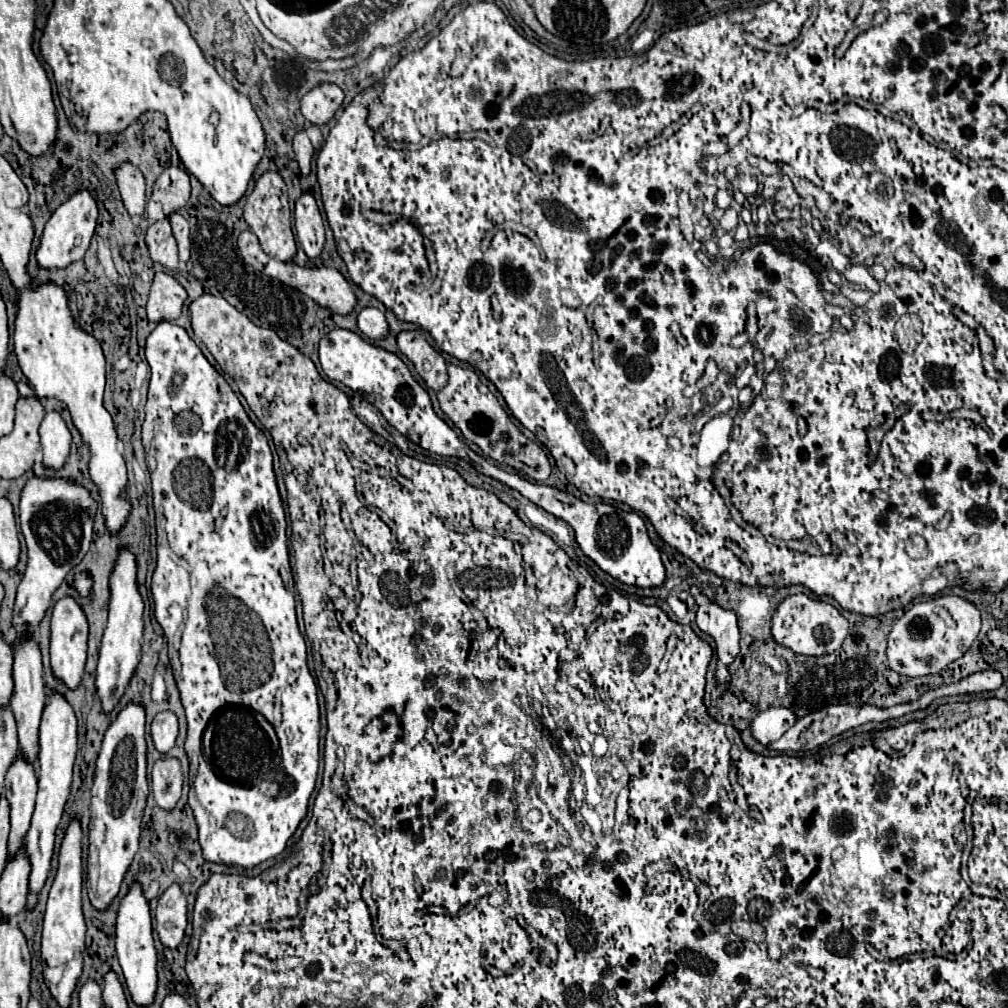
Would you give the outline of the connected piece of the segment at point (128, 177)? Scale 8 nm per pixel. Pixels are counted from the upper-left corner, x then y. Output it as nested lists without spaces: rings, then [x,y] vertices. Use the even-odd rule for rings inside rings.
[[[125,161],[115,169],[117,187],[125,209],[131,217],[137,217],[145,209],[145,177],[139,167]]]

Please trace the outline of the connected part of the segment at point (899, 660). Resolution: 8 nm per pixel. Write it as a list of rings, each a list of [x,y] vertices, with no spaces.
[[[945,595],[917,603],[893,625],[889,633],[887,643],[889,667],[895,673],[907,677],[935,675],[969,651],[975,637],[979,635],[979,629],[981,629],[979,609],[957,595]]]

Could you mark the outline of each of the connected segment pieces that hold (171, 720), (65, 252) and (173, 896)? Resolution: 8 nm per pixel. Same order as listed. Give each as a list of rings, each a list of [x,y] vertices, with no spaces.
[[[163,711],[159,715],[155,715],[153,723],[151,723],[151,739],[155,749],[165,755],[171,751],[171,747],[175,745],[177,739],[177,717],[171,711]]]
[[[89,191],[75,193],[63,205],[59,205],[57,211],[47,221],[43,235],[41,235],[41,243],[35,253],[37,265],[43,269],[65,269],[71,263],[79,261],[89,249],[91,237],[95,233],[95,223],[97,223],[97,203],[91,197],[91,193]]]
[[[173,883],[157,901],[155,911],[155,929],[159,933],[159,939],[165,947],[175,949],[187,927],[187,899],[179,887],[179,883]]]

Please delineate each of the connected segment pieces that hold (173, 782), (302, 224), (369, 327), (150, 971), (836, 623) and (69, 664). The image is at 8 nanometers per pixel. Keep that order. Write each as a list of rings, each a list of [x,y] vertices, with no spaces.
[[[161,757],[151,771],[151,787],[157,805],[165,811],[173,811],[181,797],[181,785],[183,773],[179,761],[173,757]]]
[[[303,193],[295,203],[295,229],[297,241],[301,243],[307,257],[315,259],[325,243],[325,227],[315,197],[309,193]]]
[[[375,307],[361,309],[361,313],[357,317],[357,325],[359,325],[359,331],[373,341],[383,339],[389,331],[389,325],[387,325],[387,319],[385,319],[383,311],[379,311]]]
[[[135,883],[131,891],[127,893],[127,897],[121,901],[119,915],[117,915],[115,943],[117,943],[117,959],[123,969],[123,977],[125,977],[133,1003],[139,1007],[151,1005],[155,999],[155,991],[157,991],[157,951],[155,951],[155,941],[153,941],[149,903],[141,893],[139,883]]]
[[[805,595],[787,597],[775,611],[771,619],[771,635],[775,643],[791,649],[793,653],[807,657],[821,657],[825,653],[833,653],[841,647],[849,631],[847,619],[829,603],[811,601]]]
[[[63,597],[53,607],[51,617],[51,671],[65,687],[75,689],[81,683],[83,667],[87,653],[87,619],[83,609],[75,603],[73,597]]]

